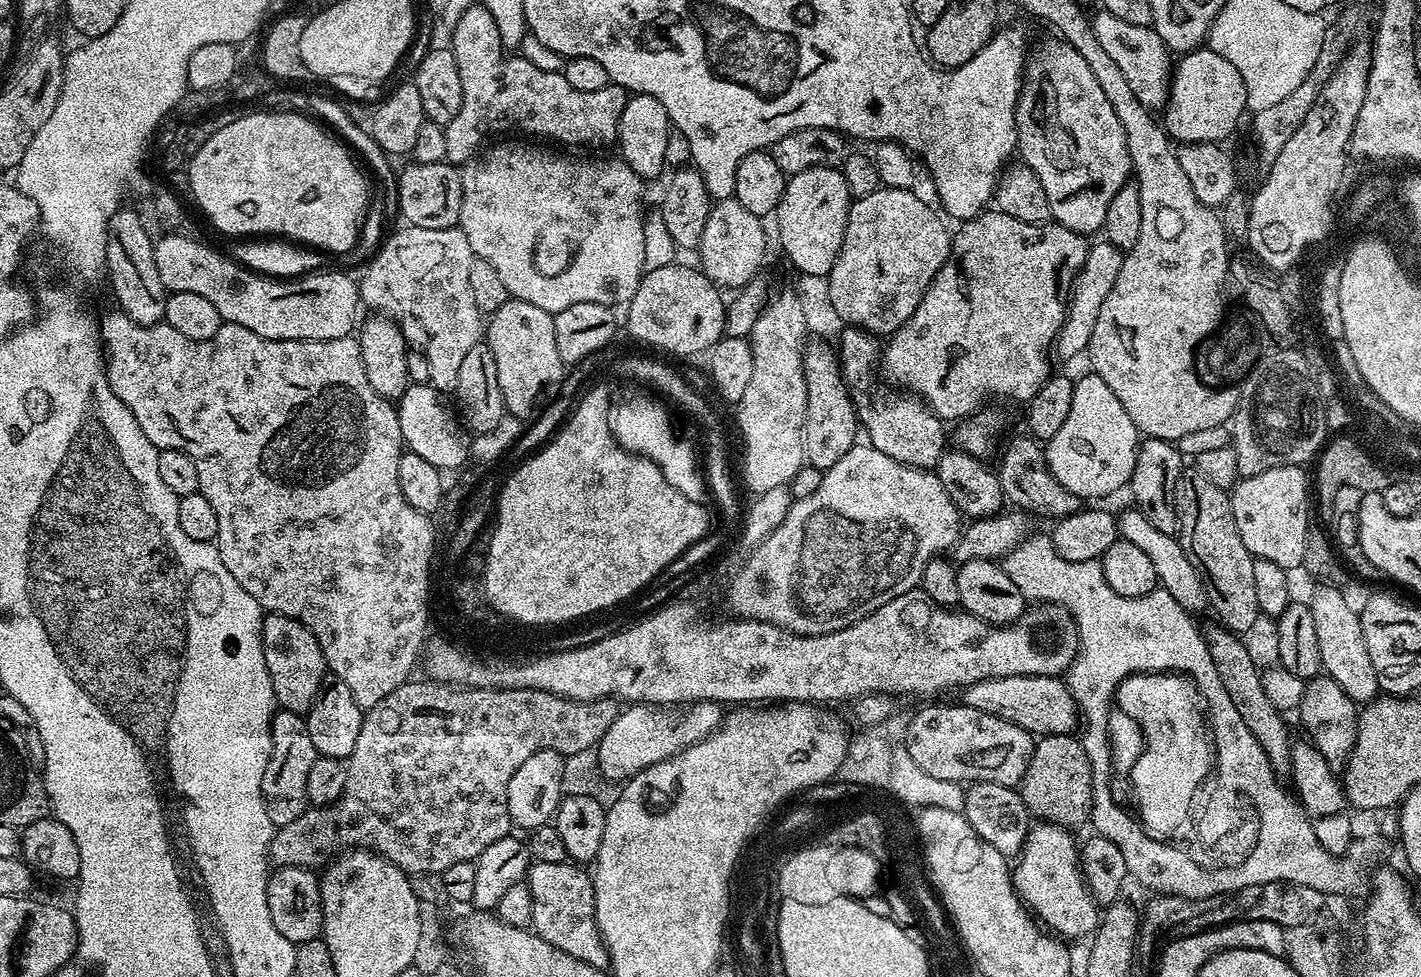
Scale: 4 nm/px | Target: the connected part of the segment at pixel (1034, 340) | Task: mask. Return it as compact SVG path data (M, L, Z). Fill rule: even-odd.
M985 210L973 220L963 221L959 225L960 233L955 233L952 242L952 254L947 262L938 270L934 282L926 290L922 302L918 302L918 310L907 320L897 332L887 337L882 348L882 355L878 365L879 371L884 372L888 380L893 380L895 387L907 390L915 394L932 409L934 415L945 422L959 422L972 415L973 412L983 409L989 403L991 396L997 396L1000 400L1021 400L1027 402L1038 394L1038 390L1049 376L1053 375L1052 360L1054 356L1054 345L1056 335L1064 324L1064 317L1068 315L1068 301L1072 291L1072 283L1076 275L1082 270L1086 262L1090 244L1081 233L1070 230L1066 226L1049 222L1047 224L1031 224L1030 222L1018 222L1018 218L1010 218L1010 214L999 210Z

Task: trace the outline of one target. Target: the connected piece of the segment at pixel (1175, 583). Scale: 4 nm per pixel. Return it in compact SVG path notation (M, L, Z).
M1129 506L1124 513L1119 513L1116 516L1116 525L1120 531L1119 539L1134 542L1134 546L1139 546L1150 557L1159 587L1165 588L1170 598L1178 602L1178 606L1182 606L1189 614L1197 614L1196 612L1205 611L1208 608L1208 595L1202 586L1202 578L1198 570L1194 570L1186 550L1173 533L1156 529L1135 506Z

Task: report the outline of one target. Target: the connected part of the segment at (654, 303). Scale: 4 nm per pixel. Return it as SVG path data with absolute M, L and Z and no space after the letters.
M677 262L670 266L661 266L659 270L650 270L649 272L645 272L644 276L640 280L638 290L634 295L632 295L632 299L629 300L626 305L626 311L628 311L628 332L637 340L638 343L645 344L645 346L640 346L643 346L648 350L655 350L660 354L666 354L664 352L669 352L672 356L696 356L699 352L700 355L707 353L708 349L716 345L721 336L725 335L724 314L726 311L726 300L725 297L720 297L720 294L722 294L721 289L713 284L710 277L704 275L699 267L694 266L694 268L691 268L690 265L683 264L683 262Z

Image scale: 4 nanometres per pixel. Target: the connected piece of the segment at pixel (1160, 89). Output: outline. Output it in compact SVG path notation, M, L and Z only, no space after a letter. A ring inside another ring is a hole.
M1103 10L1091 13L1090 21L1094 38L1098 38L1106 54L1117 64L1118 70L1122 70L1130 90L1134 90L1134 98L1138 98L1138 102L1142 102L1142 106L1149 110L1163 109L1172 90L1174 71L1174 56L1168 42L1151 26L1134 26Z

